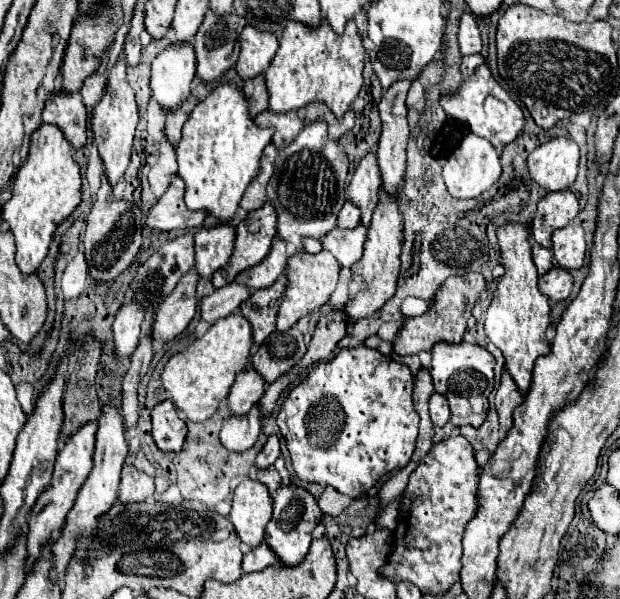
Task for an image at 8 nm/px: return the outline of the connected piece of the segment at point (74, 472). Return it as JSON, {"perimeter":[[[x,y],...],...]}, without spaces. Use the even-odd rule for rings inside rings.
{"perimeter":[[[96,421],[84,423],[80,429],[70,433],[64,447],[58,451],[56,463],[54,463],[54,473],[52,473],[52,483],[40,493],[36,505],[32,507],[30,519],[28,519],[28,525],[30,525],[30,529],[28,529],[28,553],[30,555],[28,555],[26,567],[32,567],[32,563],[40,557],[42,543],[48,543],[50,539],[56,539],[60,535],[60,529],[66,521],[66,515],[74,505],[74,497],[76,497],[78,489],[82,487],[82,481],[86,481],[86,473],[90,473],[90,453],[94,453],[94,429],[96,427],[98,427]]]}

